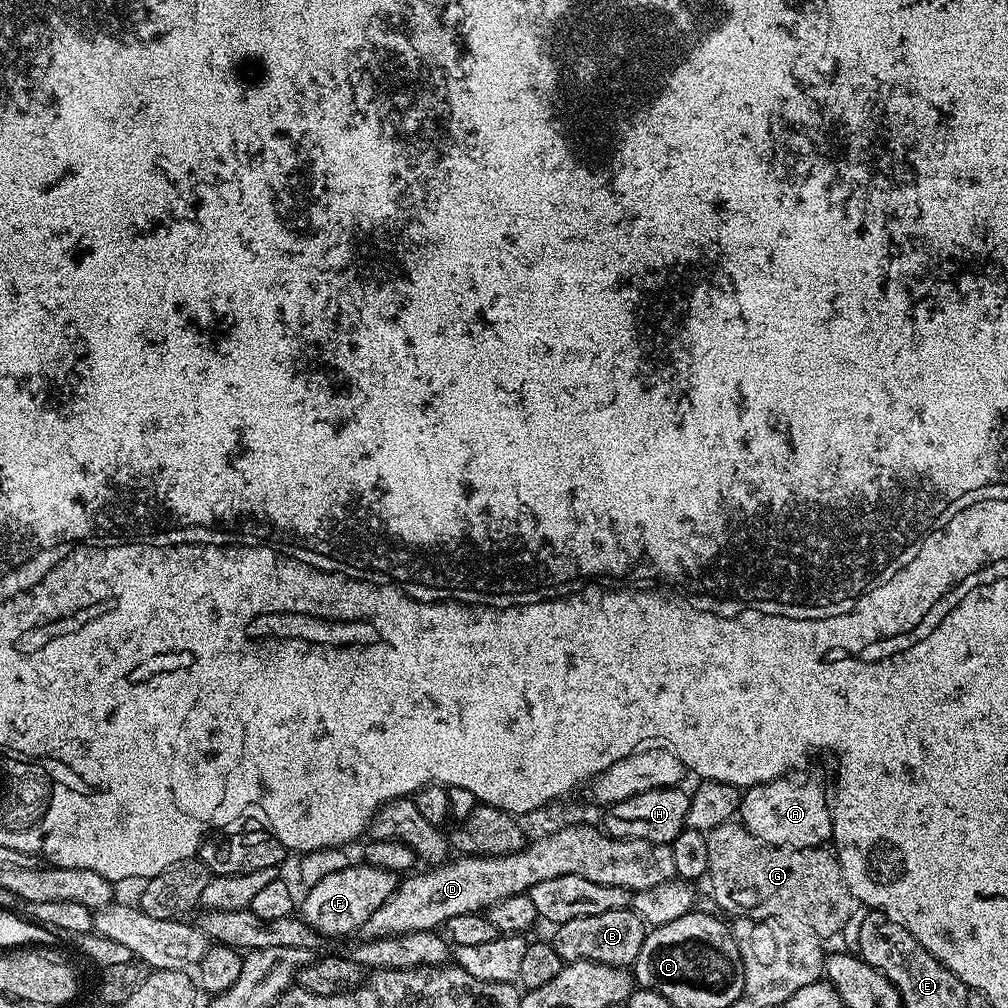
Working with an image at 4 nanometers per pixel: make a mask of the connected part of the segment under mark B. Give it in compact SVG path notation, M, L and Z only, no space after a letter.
M631 907L608 910L603 914L575 916L568 922L557 925L553 932L550 943L565 963L588 960L623 968L631 967L635 963L647 936L643 920Z

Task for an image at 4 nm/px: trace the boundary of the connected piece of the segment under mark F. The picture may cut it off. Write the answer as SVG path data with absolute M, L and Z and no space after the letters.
M363 862L349 863L348 867L328 874L317 885L309 887L302 897L298 912L302 919L321 937L344 936L352 931L363 929L364 923L390 898L398 883L397 873L384 868L375 868L373 864Z

